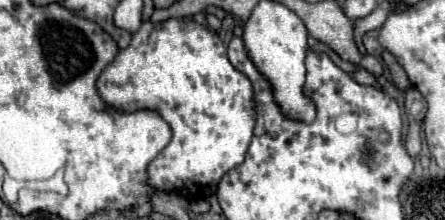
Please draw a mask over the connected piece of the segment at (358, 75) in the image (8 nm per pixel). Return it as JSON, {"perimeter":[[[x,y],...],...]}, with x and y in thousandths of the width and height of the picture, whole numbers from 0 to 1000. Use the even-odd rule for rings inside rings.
{"perimeter":[[[804,305],[804,314],[791,332],[791,350],[796,350],[804,377],[813,377],[813,386],[836,386],[836,395],[854,405],[854,386],[849,386],[845,350],[840,350],[840,341],[831,341],[822,314],[809,314],[809,305]]]}

